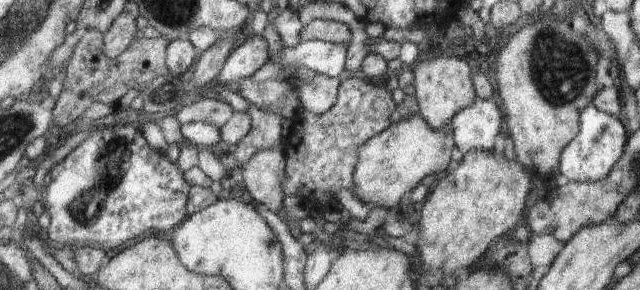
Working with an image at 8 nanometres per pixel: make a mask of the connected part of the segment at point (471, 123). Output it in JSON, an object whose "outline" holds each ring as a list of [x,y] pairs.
{"outline":[[[477,97],[471,106],[458,112],[451,121],[457,149],[463,154],[471,150],[493,152],[501,123],[501,111],[495,102]]]}

